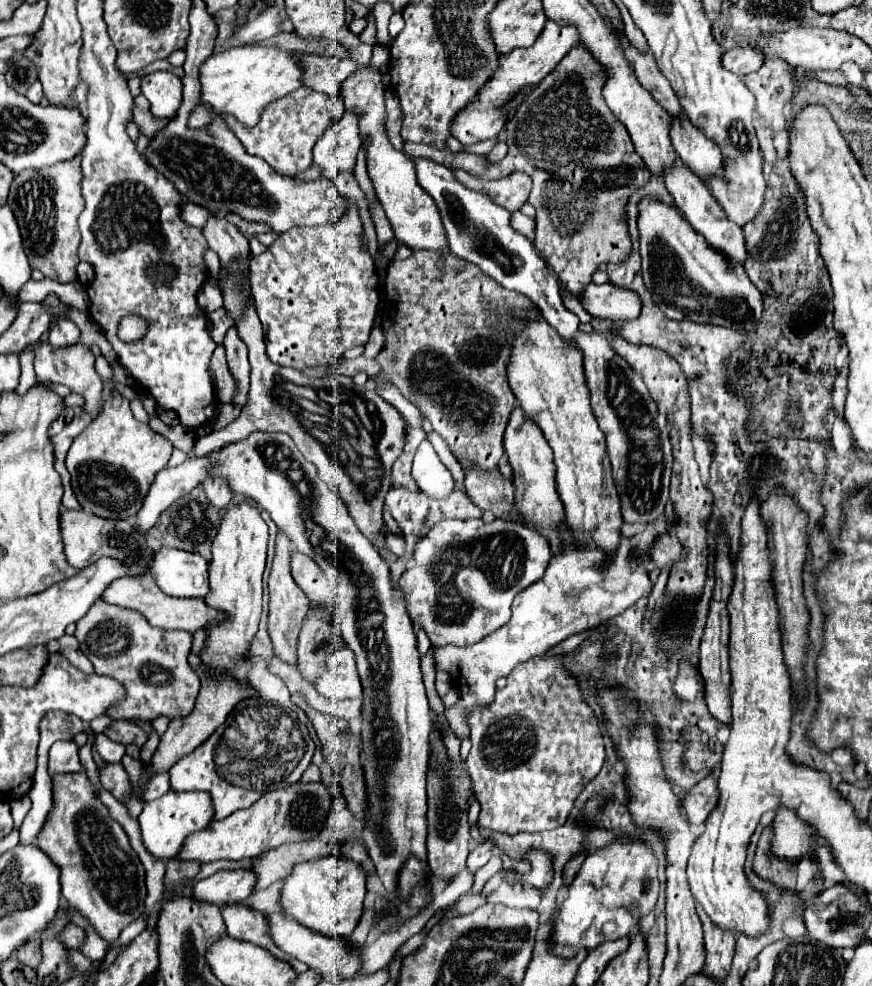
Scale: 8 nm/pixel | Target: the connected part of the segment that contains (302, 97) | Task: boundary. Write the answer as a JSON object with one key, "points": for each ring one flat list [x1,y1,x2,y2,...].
{"points":[[302,86,300,90,294,90,282,100,270,104,270,108,266,108,262,120,254,128,246,128,238,120,230,120,230,116,226,116,226,124,244,144,248,154,266,160,270,168,282,176,296,176,298,172,310,168,310,152,318,138,324,134,324,130,330,126,326,106,328,106,326,94]]}

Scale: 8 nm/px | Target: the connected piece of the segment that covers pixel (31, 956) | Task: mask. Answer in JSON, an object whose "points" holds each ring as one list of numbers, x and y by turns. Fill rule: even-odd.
{"points":[[40,938,32,940,30,944,26,944,24,948,20,948,18,952,18,958,24,966,30,966,30,968,36,968,38,962,40,962]]}

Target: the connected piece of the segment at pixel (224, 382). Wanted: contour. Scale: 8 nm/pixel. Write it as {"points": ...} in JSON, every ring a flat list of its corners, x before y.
{"points":[[218,346,214,350,212,362,210,362,210,378,212,378,212,384,218,392,218,400,222,404,230,404,230,400,234,396,234,378,230,376,230,370,226,364,224,346]]}

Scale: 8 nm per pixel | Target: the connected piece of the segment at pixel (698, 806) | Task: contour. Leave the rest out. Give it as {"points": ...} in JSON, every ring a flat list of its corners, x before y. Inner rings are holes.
{"points":[[708,776,700,780,694,788,690,788,682,800,682,808,686,814,686,820,690,826,698,826,706,820,706,816,714,810,714,804,718,802,718,790,716,790,716,778]]}

